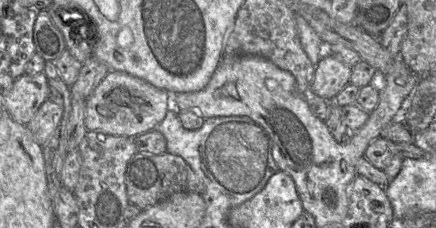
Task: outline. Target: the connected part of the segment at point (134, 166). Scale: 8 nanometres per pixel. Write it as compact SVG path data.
M136 153L128 162L125 173L126 194L128 202L141 211L145 210L175 193L195 192L203 194L203 182L183 158L170 153L153 155Z

